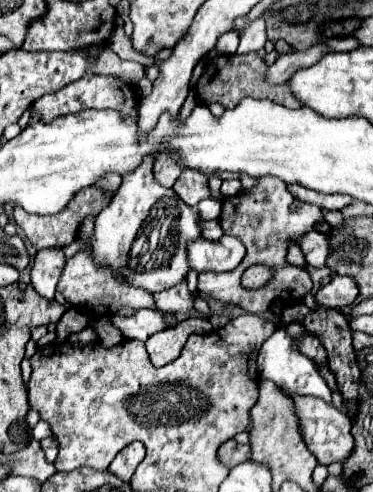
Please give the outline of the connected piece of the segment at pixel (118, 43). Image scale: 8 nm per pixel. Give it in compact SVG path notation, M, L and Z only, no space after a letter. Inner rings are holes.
M122 26L116 28L116 36L114 36L112 40L114 40L114 52L116 52L120 58L124 58L124 60L136 60L136 62L140 62L142 66L150 66L150 64L152 64L152 58L136 52L136 50L132 48L132 44L130 44L130 40L126 38Z

